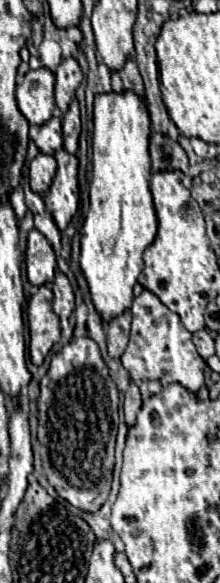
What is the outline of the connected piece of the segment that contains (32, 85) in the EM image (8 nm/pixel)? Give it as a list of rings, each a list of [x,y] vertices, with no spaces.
[[[46,67],[28,71],[16,87],[16,99],[22,115],[32,125],[46,123],[54,109],[54,73]]]

